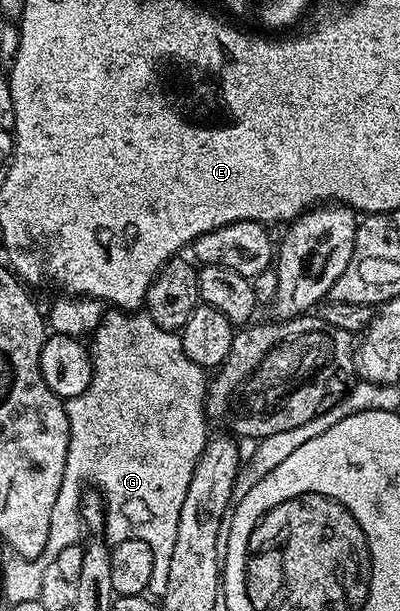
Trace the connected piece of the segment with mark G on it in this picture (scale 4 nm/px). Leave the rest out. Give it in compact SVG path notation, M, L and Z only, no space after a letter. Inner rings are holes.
M123 310L104 311L97 330L90 337L89 355L89 386L65 404L69 430L65 472L57 502L53 502L53 518L49 518L49 536L43 556L53 558L65 550L65 546L80 543L83 480L92 480L105 505L106 534L115 542L140 540L153 550L153 578L149 578L149 589L161 590L169 578L169 558L173 554L181 502L185 502L185 490L189 490L193 470L209 439L209 421L205 415L209 380L203 377L206 376L204 369L185 356L180 333L157 326L143 310L130 314Z

